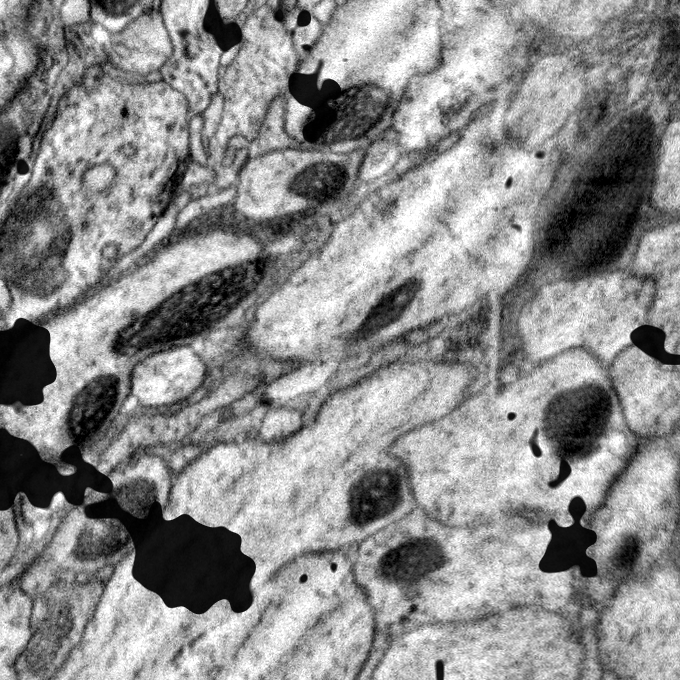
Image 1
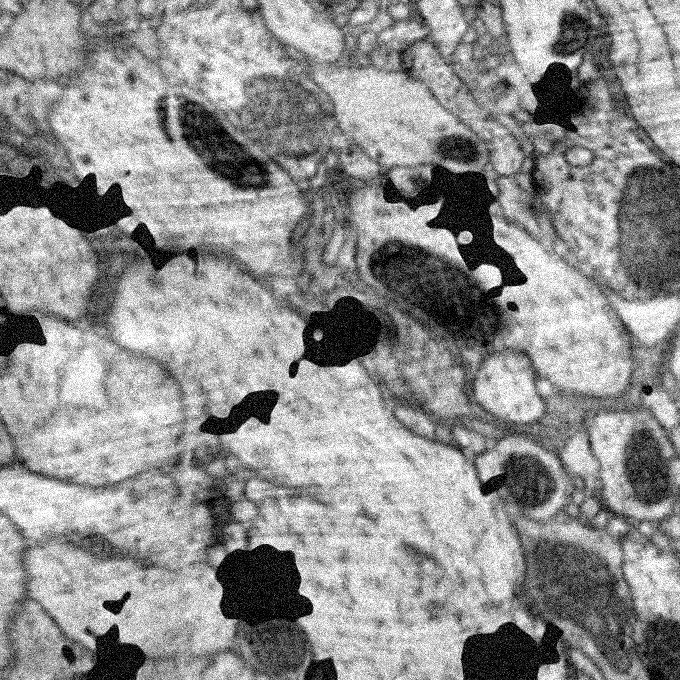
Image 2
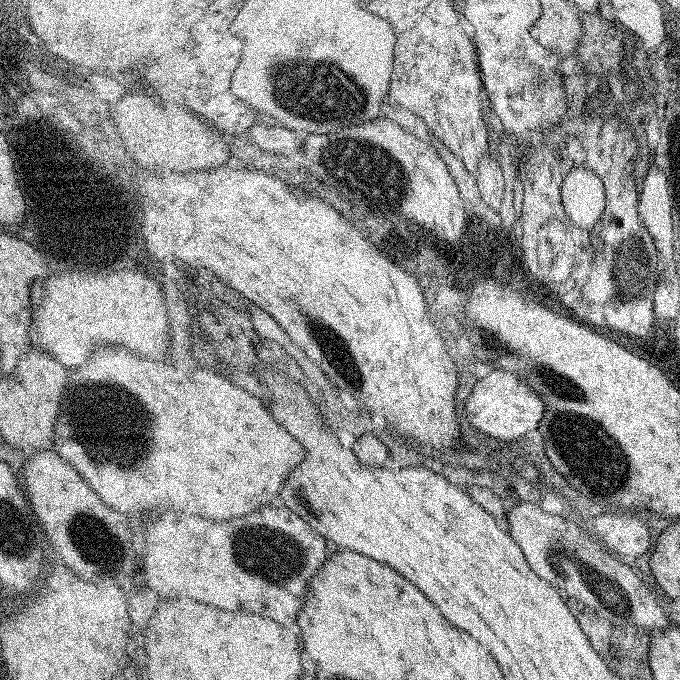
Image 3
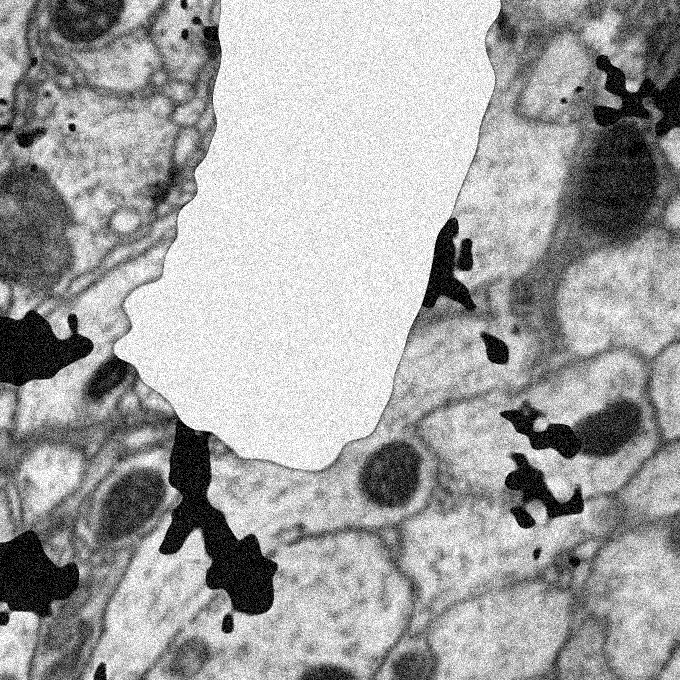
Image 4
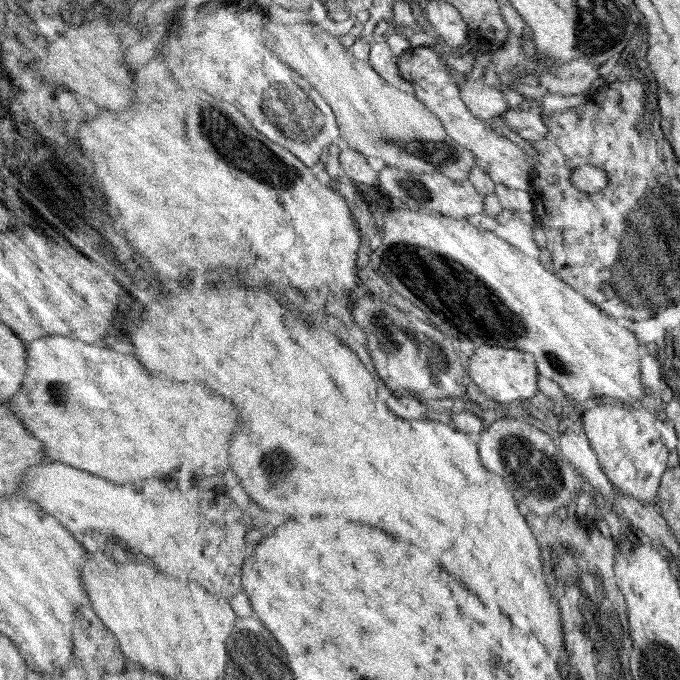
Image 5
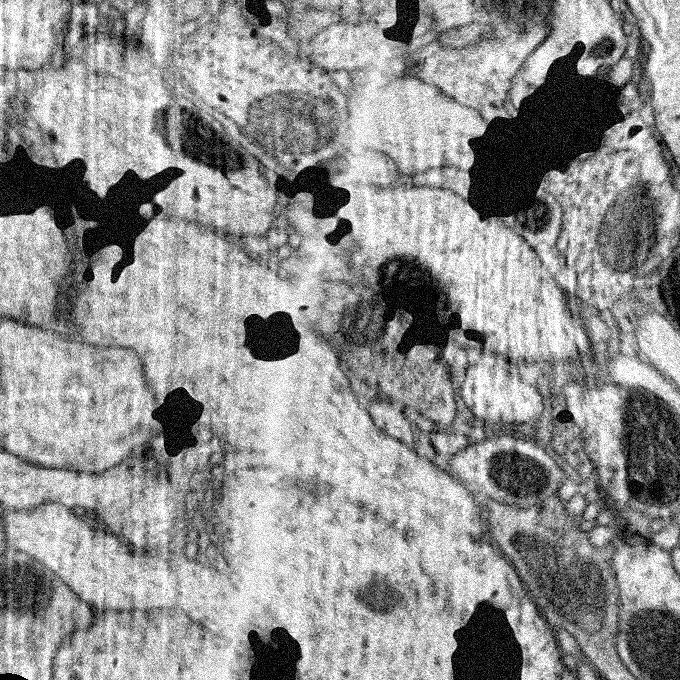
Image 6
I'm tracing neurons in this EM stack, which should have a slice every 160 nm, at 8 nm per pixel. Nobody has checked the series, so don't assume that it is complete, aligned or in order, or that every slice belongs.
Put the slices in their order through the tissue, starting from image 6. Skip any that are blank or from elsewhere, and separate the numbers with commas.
6, 2, 5, 4, 1, 3

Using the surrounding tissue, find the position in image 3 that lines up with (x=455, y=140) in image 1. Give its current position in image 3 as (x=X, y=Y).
(x=215, y=140)

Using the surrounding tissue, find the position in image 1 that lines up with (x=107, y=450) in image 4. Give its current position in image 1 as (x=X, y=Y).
(x=108, y=447)

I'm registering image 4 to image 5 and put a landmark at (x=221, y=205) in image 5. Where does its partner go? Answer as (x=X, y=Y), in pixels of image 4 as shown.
(x=481, y=201)

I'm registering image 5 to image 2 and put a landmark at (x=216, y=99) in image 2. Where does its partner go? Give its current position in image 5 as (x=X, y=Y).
(x=236, y=95)

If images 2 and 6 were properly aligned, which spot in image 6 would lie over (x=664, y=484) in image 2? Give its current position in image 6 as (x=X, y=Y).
(x=676, y=482)

